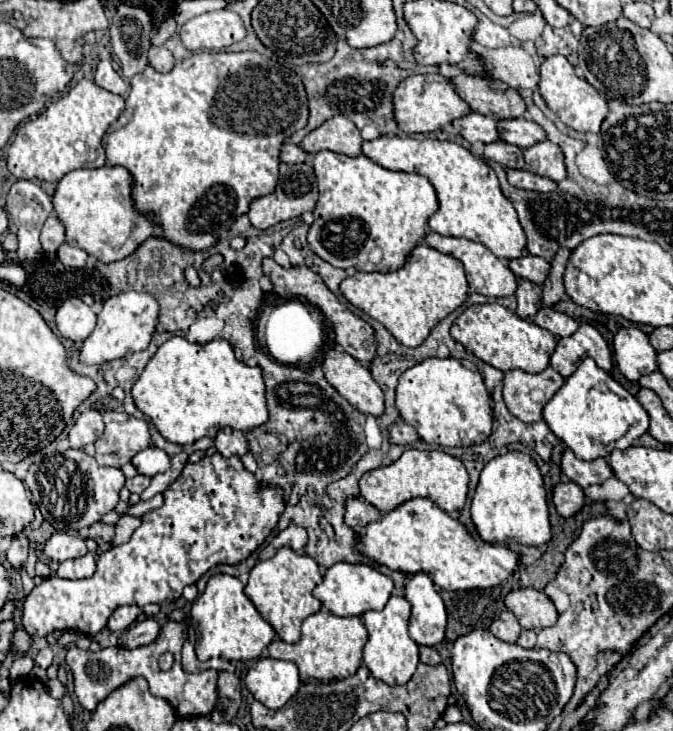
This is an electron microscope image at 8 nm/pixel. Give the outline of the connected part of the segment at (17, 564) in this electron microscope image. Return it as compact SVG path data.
M24 534L14 536L12 546L10 546L8 552L6 552L6 558L8 558L8 562L10 562L14 568L22 568L22 564L26 562L26 556L28 556L28 544L30 544L30 540L28 540Z

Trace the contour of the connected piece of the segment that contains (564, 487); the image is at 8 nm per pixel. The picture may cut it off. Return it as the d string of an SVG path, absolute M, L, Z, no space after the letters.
M568 482L568 484L558 484L552 494L552 502L558 510L560 516L570 518L574 516L582 506L584 506L584 492L578 484Z

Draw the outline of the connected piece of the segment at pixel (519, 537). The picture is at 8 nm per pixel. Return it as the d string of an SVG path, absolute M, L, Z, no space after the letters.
M508 452L504 456L496 456L484 466L470 510L472 522L476 524L476 530L484 542L518 542L528 546L542 546L552 538L544 478L536 462L524 452Z

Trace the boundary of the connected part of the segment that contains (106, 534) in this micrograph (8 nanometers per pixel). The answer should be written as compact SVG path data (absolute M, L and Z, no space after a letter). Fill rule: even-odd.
M96 522L90 526L90 538L94 538L98 544L108 544L114 536L114 526L104 524L104 522Z

